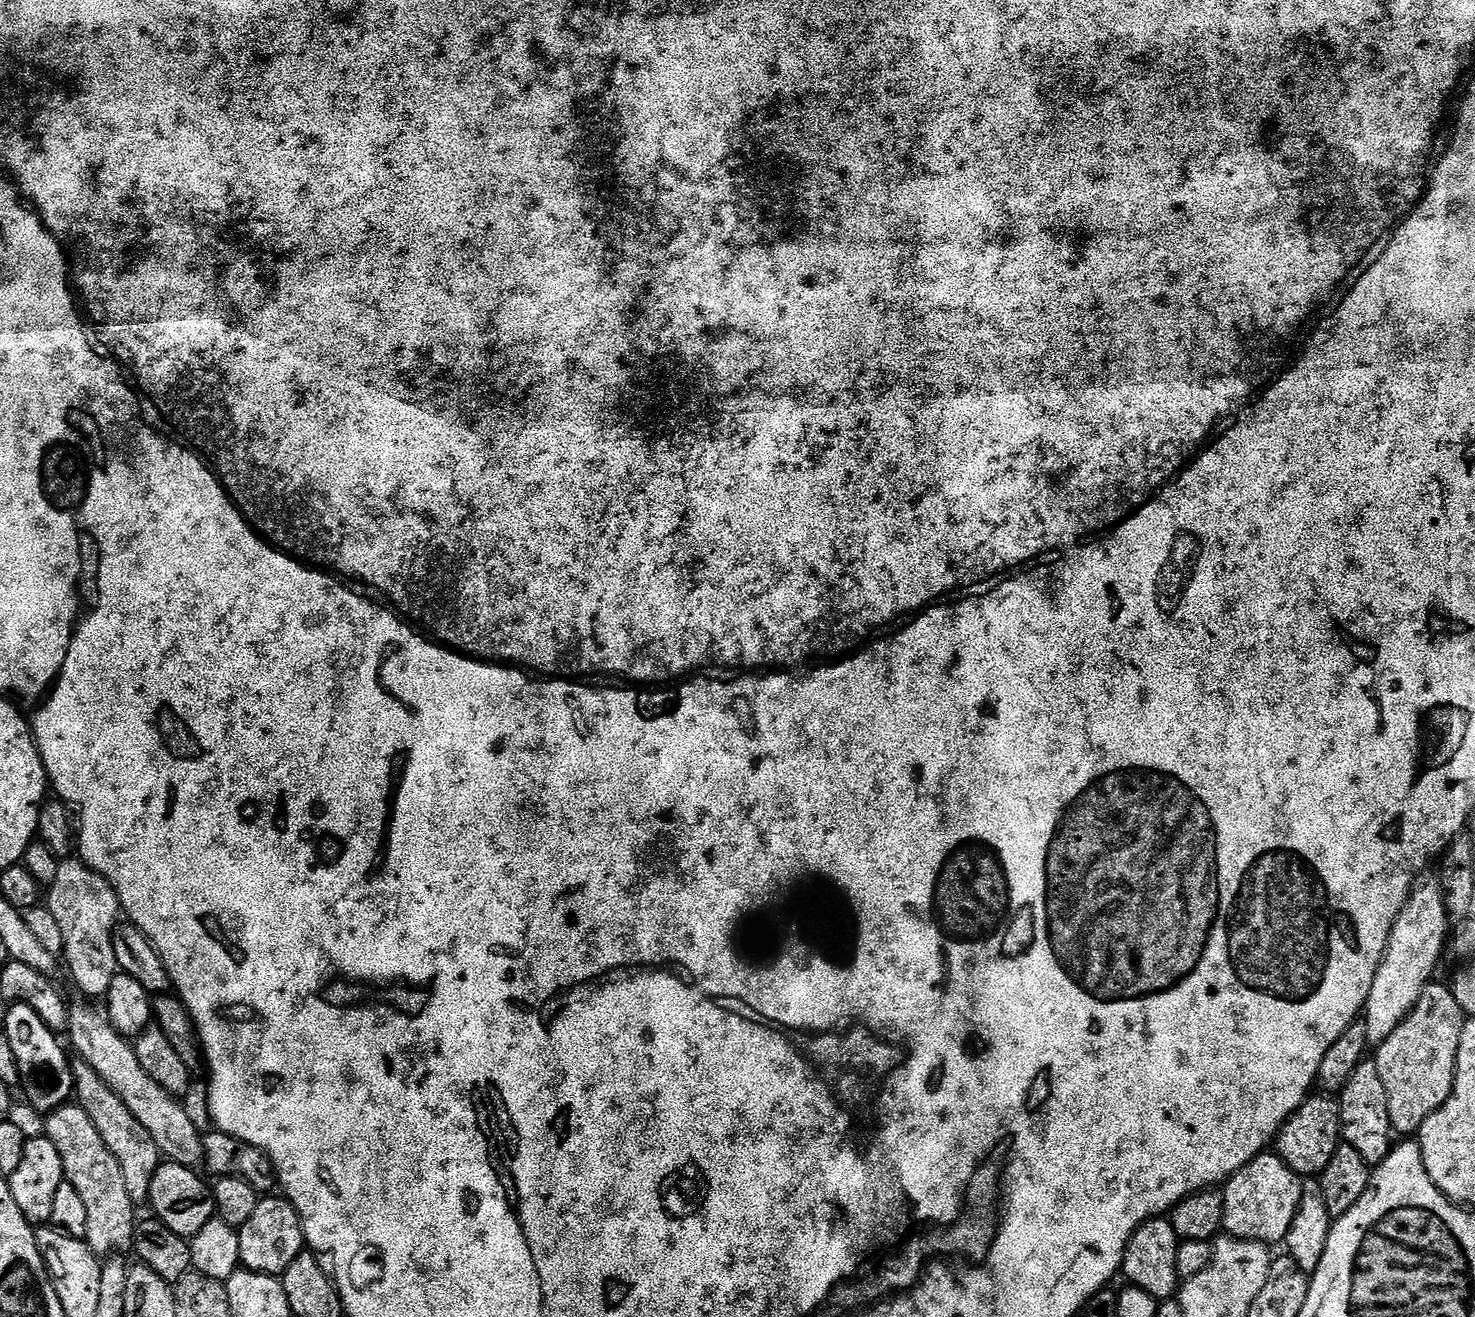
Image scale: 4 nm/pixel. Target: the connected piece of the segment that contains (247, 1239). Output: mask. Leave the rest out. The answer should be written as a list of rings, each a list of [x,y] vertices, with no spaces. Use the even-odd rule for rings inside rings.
[[[268,1194],[261,1198],[258,1206],[254,1206],[254,1214],[250,1214],[250,1219],[238,1231],[240,1233],[240,1262],[249,1272],[261,1272],[267,1276],[279,1277],[286,1270],[286,1266],[290,1266],[290,1262],[294,1262],[294,1258],[298,1258],[298,1254],[306,1248],[300,1216],[291,1202],[280,1194]]]

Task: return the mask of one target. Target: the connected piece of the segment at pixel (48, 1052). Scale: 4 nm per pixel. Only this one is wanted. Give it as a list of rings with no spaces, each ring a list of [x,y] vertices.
[[[12,1004],[9,1009],[4,1016],[2,1032],[10,1042],[10,1050],[14,1050],[22,1092],[28,1095],[28,1104],[34,1111],[47,1114],[73,1099],[72,1060],[61,1037],[46,1027],[34,1009],[25,1004]]]

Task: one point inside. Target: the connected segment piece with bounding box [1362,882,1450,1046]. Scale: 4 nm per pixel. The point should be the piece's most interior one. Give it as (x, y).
(1419, 936)

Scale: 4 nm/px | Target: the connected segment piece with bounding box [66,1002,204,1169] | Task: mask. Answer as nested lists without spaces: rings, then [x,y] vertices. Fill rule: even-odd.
[[[84,1002],[88,1004],[73,1003],[68,1010],[68,1027],[66,1029],[66,1040],[70,1045],[71,1051],[75,1053],[79,1059],[86,1062],[86,1066],[90,1066],[90,1070],[94,1070],[94,1074],[98,1074],[98,1078],[102,1078],[102,1082],[106,1082],[106,1086],[110,1086],[110,1090],[114,1090],[114,1094],[118,1094],[118,1098],[122,1098],[122,1102],[126,1102],[130,1114],[134,1114],[134,1118],[138,1118],[138,1122],[142,1122],[142,1126],[146,1126],[146,1130],[150,1130],[150,1138],[154,1138],[154,1142],[158,1146],[161,1157],[165,1161],[181,1164],[190,1169],[195,1169],[201,1163],[204,1157],[204,1138],[201,1129],[196,1129],[196,1124],[192,1121],[192,1116],[183,1108],[181,1101],[177,1097],[170,1095],[166,1090],[162,1090],[162,1086],[158,1086],[158,1082],[154,1082],[154,1078],[150,1078],[150,1074],[142,1066],[142,1062],[138,1058],[135,1047],[122,1034],[118,1034],[118,1030],[114,1030],[114,1026],[108,1020],[108,1013],[103,1007],[95,1008],[95,1003]]]

